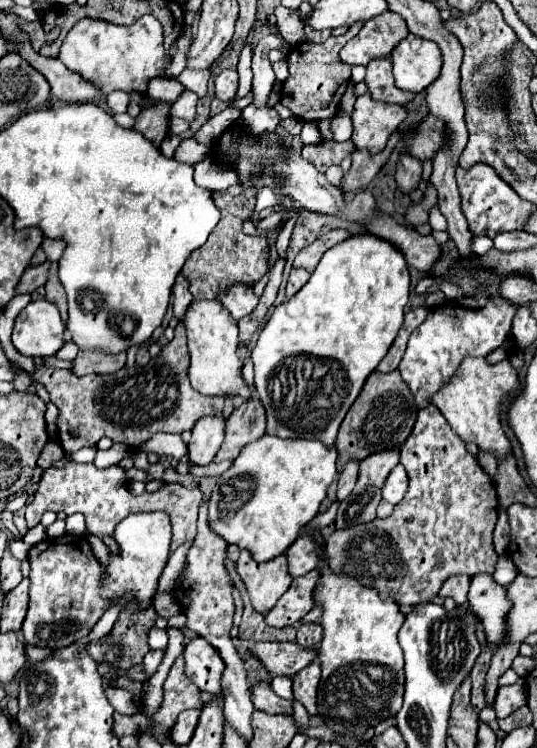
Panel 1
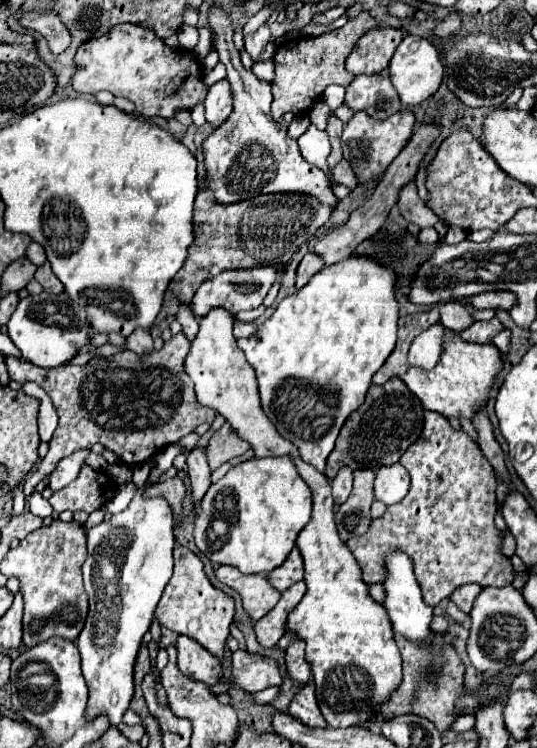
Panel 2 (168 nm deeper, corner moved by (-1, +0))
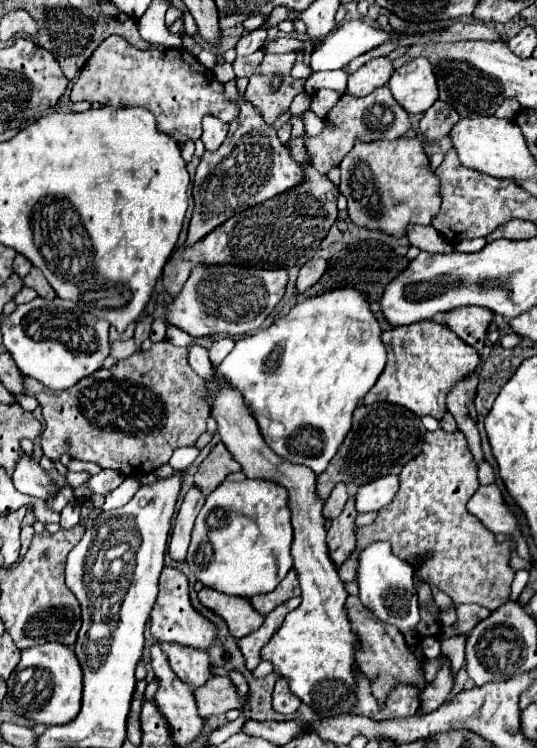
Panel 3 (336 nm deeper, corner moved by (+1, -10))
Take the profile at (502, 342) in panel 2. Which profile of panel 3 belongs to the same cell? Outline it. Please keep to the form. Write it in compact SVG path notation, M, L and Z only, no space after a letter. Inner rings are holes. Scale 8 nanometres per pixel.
M459 307L459 309L445 313L445 323L465 343L469 343L477 351L481 351L485 347L481 335L485 335L493 317L495 317L495 313L485 307Z

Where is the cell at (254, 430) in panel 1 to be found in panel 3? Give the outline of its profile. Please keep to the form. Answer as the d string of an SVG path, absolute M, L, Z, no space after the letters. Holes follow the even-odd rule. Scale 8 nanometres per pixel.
M217 443L207 459L199 465L195 473L195 483L199 483L205 495L209 495L233 471L241 471L241 465L231 457L223 443Z

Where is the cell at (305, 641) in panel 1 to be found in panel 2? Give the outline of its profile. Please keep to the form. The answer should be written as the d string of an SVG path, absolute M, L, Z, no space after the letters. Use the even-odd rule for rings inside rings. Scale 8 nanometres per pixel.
M293 641L289 645L289 649L285 651L285 671L287 671L289 679L293 679L299 687L303 687L309 681L311 669L307 667L307 661L305 661L305 643L303 641Z

